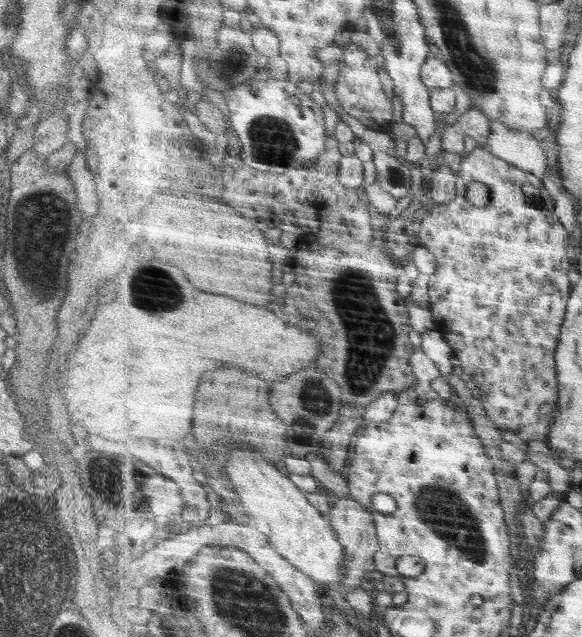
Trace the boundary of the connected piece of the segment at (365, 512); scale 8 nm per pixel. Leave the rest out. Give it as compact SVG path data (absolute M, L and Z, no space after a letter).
M354 496L339 498L330 516L331 524L339 533L339 539L347 548L347 578L340 584L339 594L348 594L364 584L364 578L377 570L376 557L381 547L377 524L373 512L366 504L356 500Z

